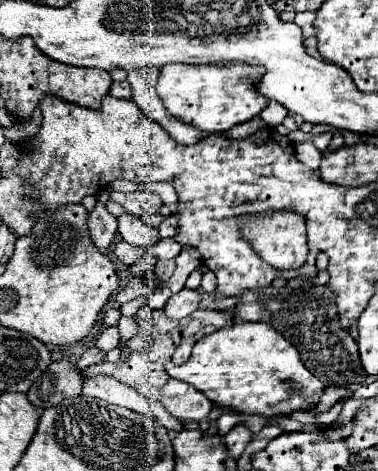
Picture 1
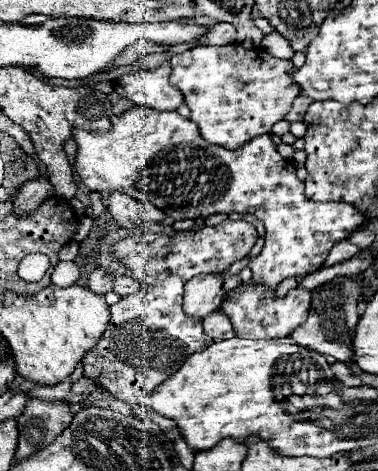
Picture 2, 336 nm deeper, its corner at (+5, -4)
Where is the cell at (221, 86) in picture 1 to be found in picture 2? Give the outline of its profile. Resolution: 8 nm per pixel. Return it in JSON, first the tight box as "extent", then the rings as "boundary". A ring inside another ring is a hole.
{"extent":[170,44,300,150],"boundary":[[[242,44],[198,46],[184,54],[172,56],[170,64],[172,64],[170,82],[178,90],[182,90],[184,102],[190,106],[190,120],[198,124],[204,140],[212,144],[220,144],[228,150],[236,150],[260,134],[270,134],[272,126],[284,120],[284,116],[292,108],[294,98],[300,94],[300,88],[296,88],[290,74],[290,68],[294,68],[290,60],[274,58],[264,50],[260,56],[256,48],[244,48]]]}

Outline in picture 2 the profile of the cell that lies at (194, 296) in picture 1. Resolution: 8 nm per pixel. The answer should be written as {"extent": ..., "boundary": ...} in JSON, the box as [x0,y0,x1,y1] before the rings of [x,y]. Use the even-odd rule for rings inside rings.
{"extent":[184,274,224,318],"boundary":[[[200,274],[186,282],[184,292],[184,312],[188,316],[206,318],[220,308],[224,300],[222,276],[220,274]]]}

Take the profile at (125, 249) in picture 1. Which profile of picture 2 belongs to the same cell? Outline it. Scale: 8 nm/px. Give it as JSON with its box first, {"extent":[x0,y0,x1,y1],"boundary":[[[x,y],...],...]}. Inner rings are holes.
{"extent":[88,268,112,296],"boundary":[[[96,268],[94,272],[88,274],[88,290],[92,290],[94,294],[100,294],[104,296],[106,292],[112,290],[112,276],[106,272],[106,270],[100,270]]]}

